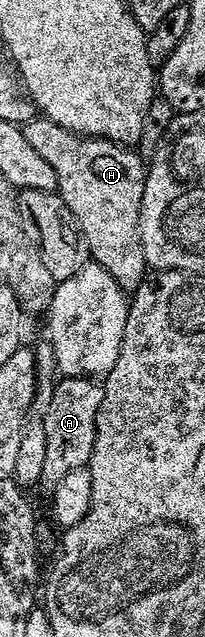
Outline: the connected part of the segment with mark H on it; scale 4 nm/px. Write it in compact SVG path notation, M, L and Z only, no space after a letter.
M36 117L28 123L22 124L25 133L25 141L49 161L53 173L57 173L59 186L57 193L69 205L69 213L77 221L82 229L87 242L87 254L124 293L134 293L141 281L148 274L149 268L145 261L145 249L141 249L140 241L140 207L144 197L144 178L147 175L147 165L138 150L122 143L114 143L108 139L98 139L92 135L78 135L61 125L57 125L52 119Z

